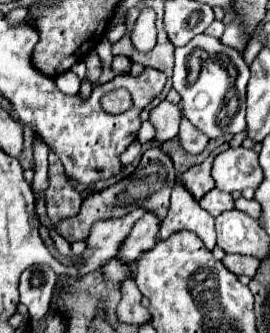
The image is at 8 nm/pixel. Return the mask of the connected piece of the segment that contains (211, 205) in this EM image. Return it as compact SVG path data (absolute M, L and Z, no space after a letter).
M214 188L204 196L204 200L200 200L200 208L204 208L208 214L212 214L216 218L222 212L232 210L234 208L234 200L232 200L232 196L228 192L222 192L222 190Z

